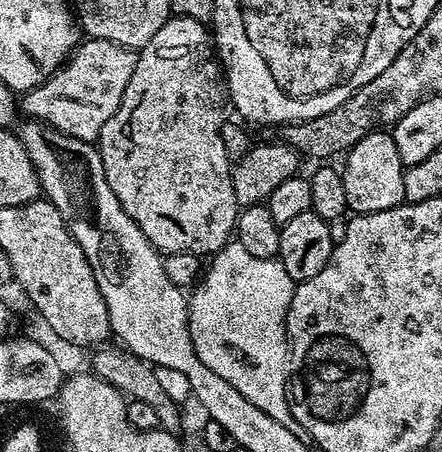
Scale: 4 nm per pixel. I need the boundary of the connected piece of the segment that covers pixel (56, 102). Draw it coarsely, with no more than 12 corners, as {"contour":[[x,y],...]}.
{"contour":[[84,40],[22,94],[28,118],[98,142],[136,54]]}

